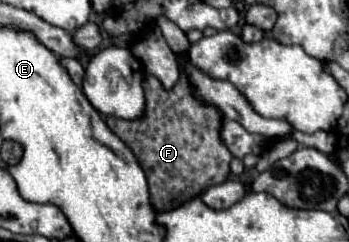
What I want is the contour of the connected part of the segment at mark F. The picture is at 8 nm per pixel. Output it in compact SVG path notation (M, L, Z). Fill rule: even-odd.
M179 71L179 81L169 91L153 75L145 77L143 89L147 99L145 117L137 121L105 117L105 123L135 153L149 183L149 203L153 209L157 213L171 211L199 197L207 187L223 183L229 177L233 155L219 135L221 111L195 95L185 71Z

